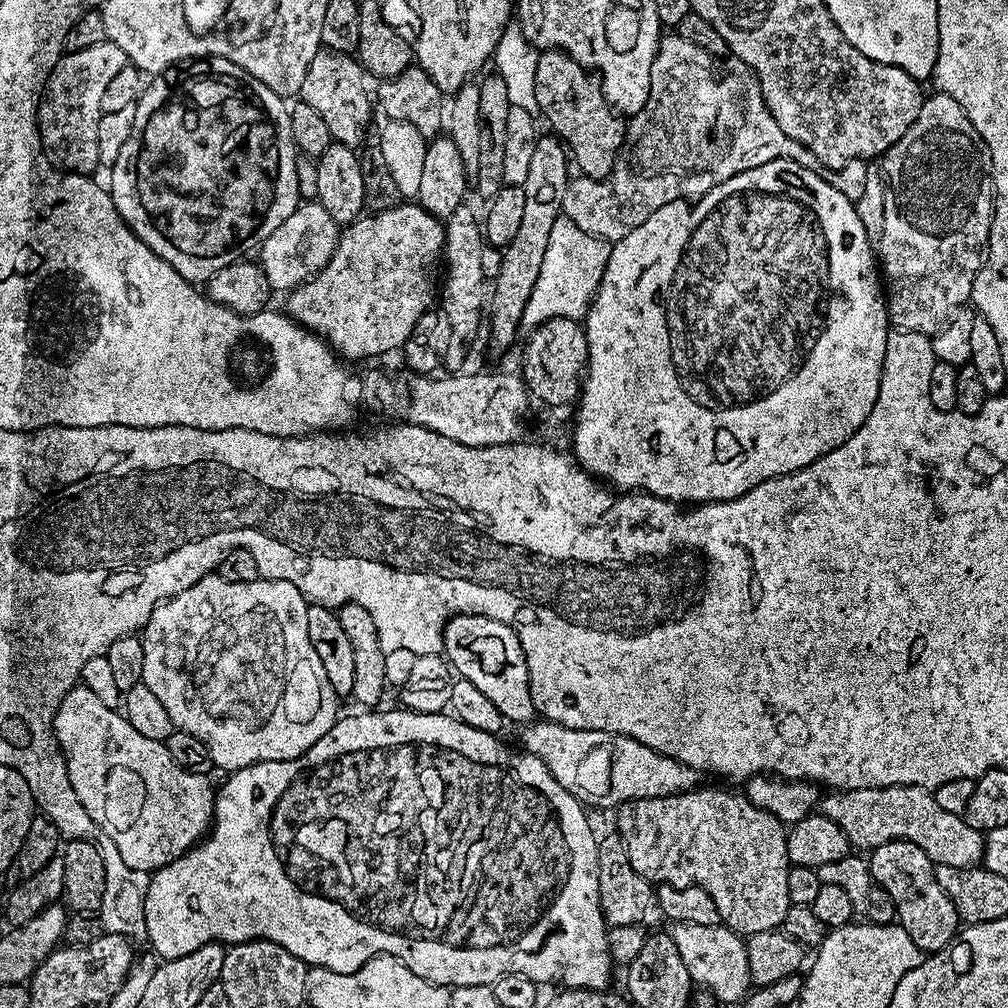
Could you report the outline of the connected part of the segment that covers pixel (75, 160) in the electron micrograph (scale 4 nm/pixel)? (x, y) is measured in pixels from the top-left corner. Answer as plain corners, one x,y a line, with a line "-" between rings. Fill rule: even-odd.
107,39
98,46
86,46
86,50
65,52
45,79
35,117
40,129
40,143
61,169
92,174
95,168
101,167
98,126
102,115
102,94
106,94
106,86
117,76
118,70
127,67
128,56
122,46

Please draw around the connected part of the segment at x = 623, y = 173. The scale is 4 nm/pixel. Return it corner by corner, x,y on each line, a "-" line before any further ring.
677,34
665,35
650,66
650,94
646,106
631,113
624,133
624,145
616,154
612,173
605,180
569,179
568,188
564,191
563,215
586,234
605,242
615,242
626,238
630,230
638,230
638,226
642,226
650,214
662,210
662,206
676,200
695,201
714,190
714,186
734,178
738,166
736,156
740,154
740,132
734,132
734,124
742,124
744,114
738,114
738,110
726,114
726,110
746,108
750,104
748,98
758,98
760,84
748,82
751,72
746,62
735,58
720,59

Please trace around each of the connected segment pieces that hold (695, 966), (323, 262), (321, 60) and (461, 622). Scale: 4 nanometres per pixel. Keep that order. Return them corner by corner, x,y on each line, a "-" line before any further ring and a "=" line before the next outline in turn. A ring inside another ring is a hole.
673,923
671,928
670,935
674,946
678,946
687,979
701,984
704,987
701,989
711,993
719,1003
720,1000
724,1004
743,1001
750,991
745,941
731,928
725,928
723,923
714,926
=
302,202
296,207
294,214
290,214
290,218
286,218
286,222
282,222
282,226
278,226
278,230
274,230
274,234
270,234
270,238
266,238
260,245
260,269
277,293
288,292
291,288
292,291
299,289
301,284
307,284
328,265
336,245
340,243
341,235
341,225
336,224
330,214
326,214
321,204
=
320,51
310,62
306,70
306,82
302,82
299,99
304,100
322,118
326,118
326,126
330,126
330,134
337,144
344,144
348,148
359,149
365,143
364,135
368,132
368,123
374,112
374,92
368,89
370,77
360,65
355,55
347,52
=
453,616
442,629
442,652
455,675
474,682
498,706
505,721
528,722
537,715
528,681
528,663
516,631
508,624
485,616

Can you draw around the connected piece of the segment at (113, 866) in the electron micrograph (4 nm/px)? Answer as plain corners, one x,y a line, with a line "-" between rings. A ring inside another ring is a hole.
80,812
80,816
53,816
50,819
63,841
90,840
98,844
106,869
106,890
102,896
102,906
98,913
98,923
105,934
118,934
129,941
145,941
150,926
145,922
145,896
149,891
151,875
144,871
134,870
126,866
122,854
97,823
87,812

